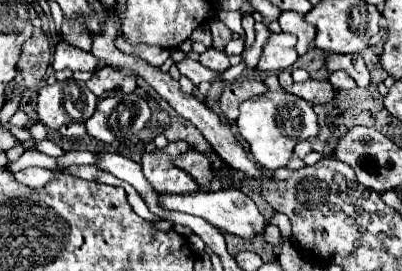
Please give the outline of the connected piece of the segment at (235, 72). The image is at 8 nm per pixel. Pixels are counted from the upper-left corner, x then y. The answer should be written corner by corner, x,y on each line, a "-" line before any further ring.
242,60
238,65
231,66
229,69
223,72
223,75
217,79
217,81
226,81
231,82
240,77
246,70
247,66
245,62

